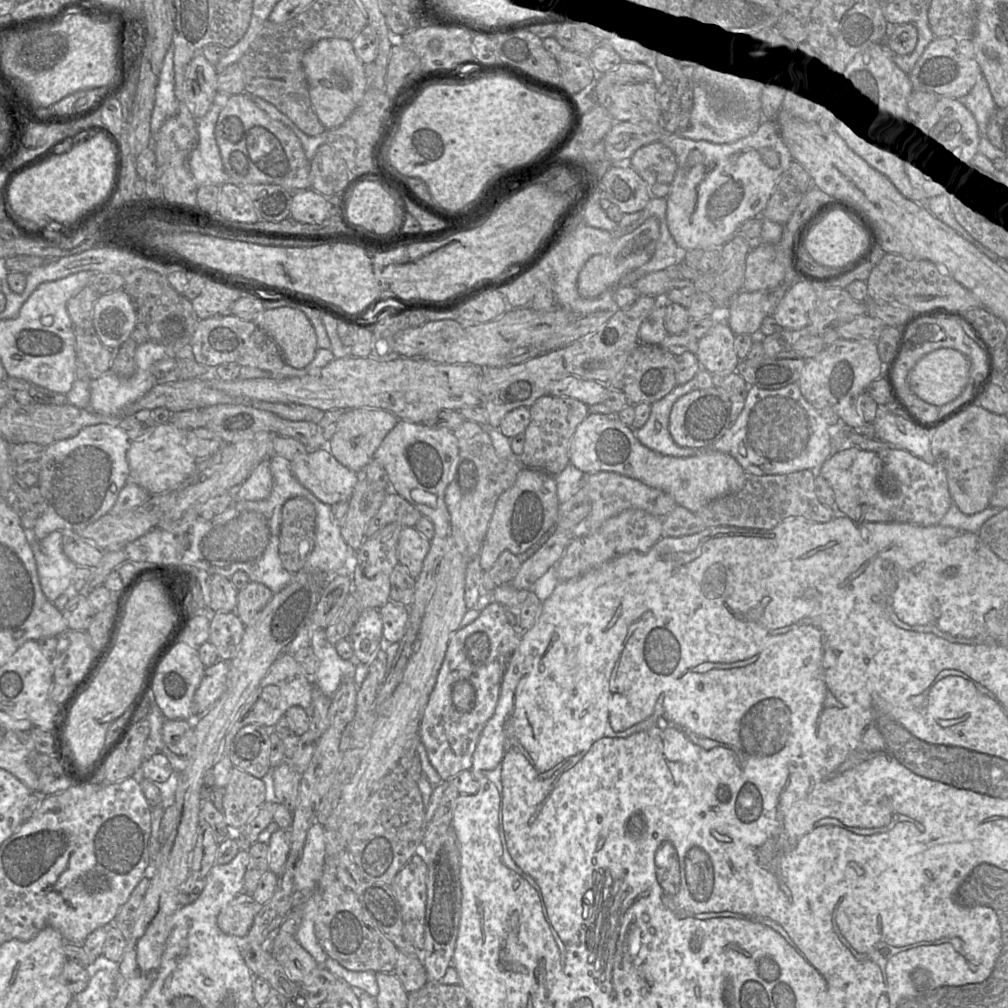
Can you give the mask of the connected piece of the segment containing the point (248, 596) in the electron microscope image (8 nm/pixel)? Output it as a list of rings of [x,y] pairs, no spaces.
[[[250,581],[238,592],[237,605],[234,611],[245,627],[251,623],[271,600],[273,592],[264,584]]]

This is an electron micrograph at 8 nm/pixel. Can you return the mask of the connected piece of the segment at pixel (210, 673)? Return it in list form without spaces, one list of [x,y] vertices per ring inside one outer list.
[[[218,660],[214,665],[206,667],[203,679],[195,692],[195,714],[203,714],[225,692],[230,663]]]

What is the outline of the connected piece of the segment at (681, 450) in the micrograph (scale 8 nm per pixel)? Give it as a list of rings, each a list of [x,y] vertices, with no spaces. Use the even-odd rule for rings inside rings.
[[[693,378],[683,385],[677,385],[665,397],[654,402],[645,425],[635,430],[638,441],[657,453],[674,457],[693,457],[704,453],[705,449],[709,449],[681,447],[675,443],[669,432],[670,413],[674,403],[683,395],[697,388],[697,381]]]

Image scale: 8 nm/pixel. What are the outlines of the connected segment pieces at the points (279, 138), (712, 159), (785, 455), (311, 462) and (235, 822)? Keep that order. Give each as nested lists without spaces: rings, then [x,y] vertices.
[[[245,94],[229,97],[218,116],[215,138],[223,166],[230,177],[227,183],[277,184],[286,190],[300,191],[310,187],[310,161],[295,133],[271,118]]]
[[[764,116],[753,133],[732,143],[716,144],[705,140],[692,140],[678,133],[667,132],[659,141],[672,150],[677,161],[675,177],[666,197],[666,221],[676,244],[684,250],[721,248],[744,221],[759,217],[780,175],[792,159],[777,123],[765,119]]]
[[[798,383],[777,390],[750,386],[740,415],[711,449],[729,454],[745,472],[757,476],[818,470],[832,455],[832,428],[802,395]]]
[[[327,446],[296,457],[290,468],[302,486],[330,506],[348,501],[361,478],[338,462]]]
[[[233,767],[222,800],[226,824],[232,830],[241,830],[266,801],[262,779]]]

